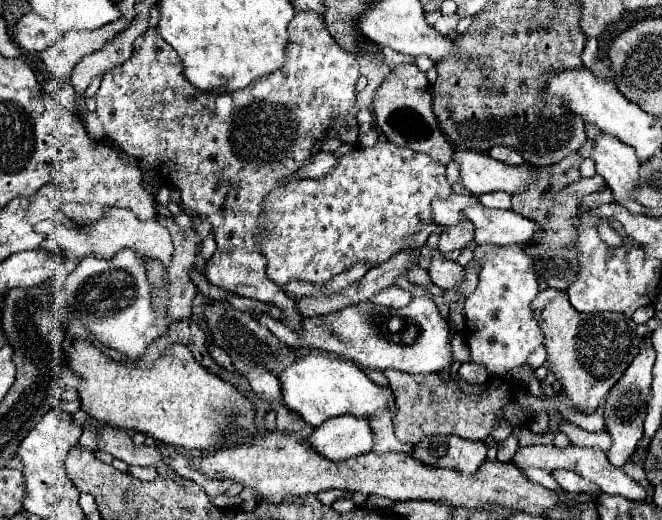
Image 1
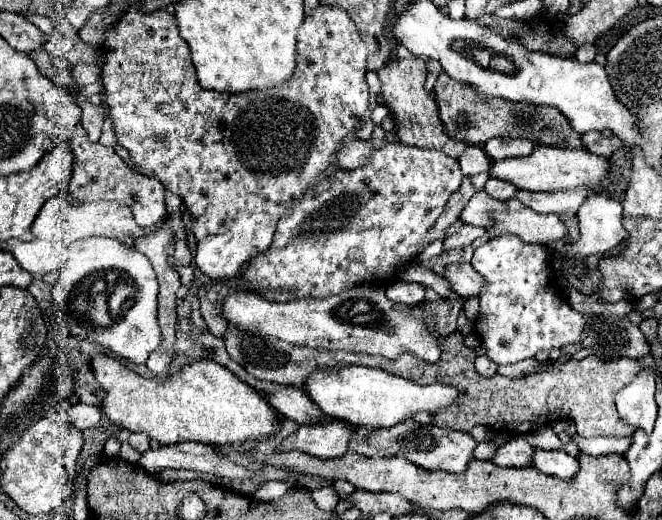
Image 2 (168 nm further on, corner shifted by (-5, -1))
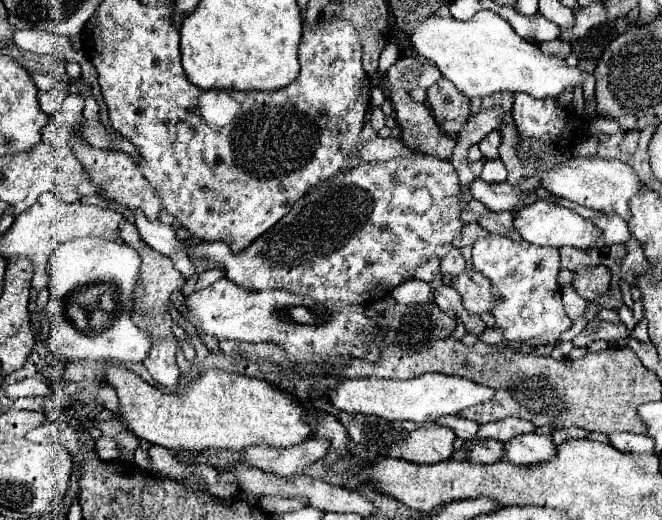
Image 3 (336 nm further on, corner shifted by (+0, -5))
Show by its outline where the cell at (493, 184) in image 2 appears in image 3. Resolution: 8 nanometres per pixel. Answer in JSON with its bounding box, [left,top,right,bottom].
[480,160,506,184]

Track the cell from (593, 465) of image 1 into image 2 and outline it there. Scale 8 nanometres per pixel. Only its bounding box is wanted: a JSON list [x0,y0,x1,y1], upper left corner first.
[491,436,533,466]

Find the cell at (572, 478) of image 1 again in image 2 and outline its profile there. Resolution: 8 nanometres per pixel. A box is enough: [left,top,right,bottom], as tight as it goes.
[531,450,577,478]

